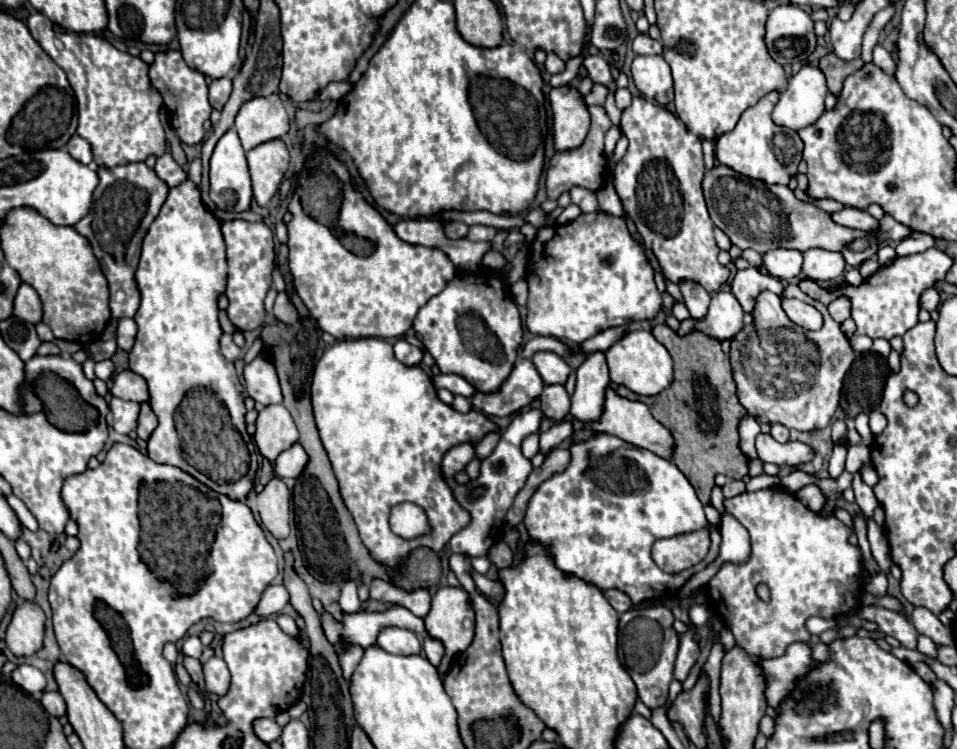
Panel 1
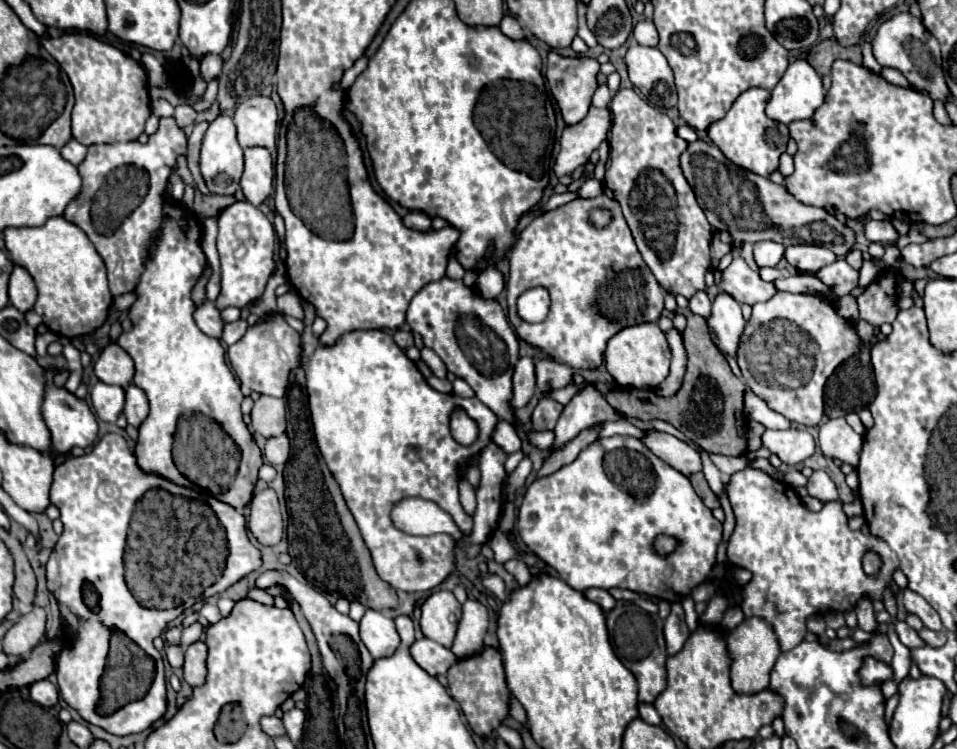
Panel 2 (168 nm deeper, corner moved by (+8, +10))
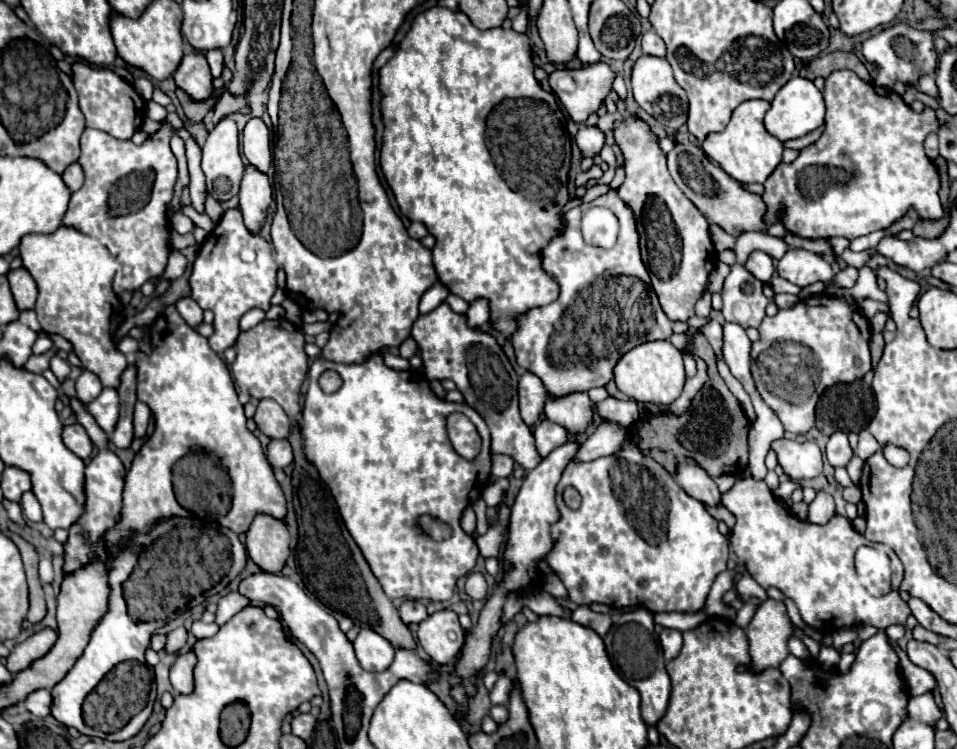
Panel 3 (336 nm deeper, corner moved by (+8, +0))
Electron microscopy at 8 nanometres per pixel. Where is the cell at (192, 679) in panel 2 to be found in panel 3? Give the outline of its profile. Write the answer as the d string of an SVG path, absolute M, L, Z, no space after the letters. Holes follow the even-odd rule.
M194 652L176 656L174 666L170 668L170 682L178 694L190 694L194 690L194 676L192 676L194 666L196 666Z

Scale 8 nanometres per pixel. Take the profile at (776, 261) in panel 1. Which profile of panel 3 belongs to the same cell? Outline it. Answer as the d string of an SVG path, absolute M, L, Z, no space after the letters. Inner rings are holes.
M760 250L752 252L744 266L748 268L748 272L752 272L762 282L768 282L770 276L774 274L774 260L772 260L772 256L768 256L766 252L760 252Z

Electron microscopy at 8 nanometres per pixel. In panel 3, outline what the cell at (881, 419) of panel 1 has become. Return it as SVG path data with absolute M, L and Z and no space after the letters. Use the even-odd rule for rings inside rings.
M862 430L860 432L860 442L856 446L856 456L862 458L862 460L868 460L868 456L872 456L878 448L880 448L880 444L876 442L876 438L868 430Z

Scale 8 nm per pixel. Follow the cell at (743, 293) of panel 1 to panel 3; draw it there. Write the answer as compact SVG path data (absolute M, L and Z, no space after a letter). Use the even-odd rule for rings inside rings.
M734 264L730 276L726 276L722 298L724 298L722 314L726 322L736 322L742 328L760 326L766 310L762 282L756 280L742 264Z

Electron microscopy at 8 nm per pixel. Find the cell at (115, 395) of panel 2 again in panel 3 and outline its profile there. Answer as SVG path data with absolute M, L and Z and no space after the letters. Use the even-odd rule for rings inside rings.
M104 388L100 392L98 398L94 398L88 404L88 412L94 416L96 424L106 432L112 434L116 420L118 420L118 412L120 412L120 400L116 396L114 388Z

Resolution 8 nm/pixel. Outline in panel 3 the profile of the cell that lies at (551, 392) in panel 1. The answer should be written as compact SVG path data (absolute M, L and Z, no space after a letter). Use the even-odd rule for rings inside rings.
M542 420L536 424L534 428L534 438L536 438L536 450L540 456L548 456L548 452L552 452L552 448L564 444L568 440L568 432L564 426L550 422L550 420Z

